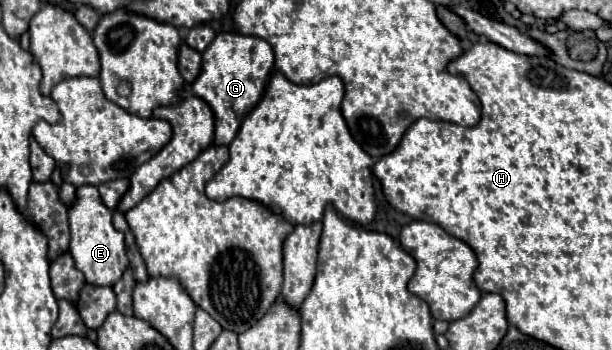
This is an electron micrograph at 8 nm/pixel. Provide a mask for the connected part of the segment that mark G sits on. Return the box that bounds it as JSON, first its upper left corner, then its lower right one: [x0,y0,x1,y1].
[192,32,274,144]

